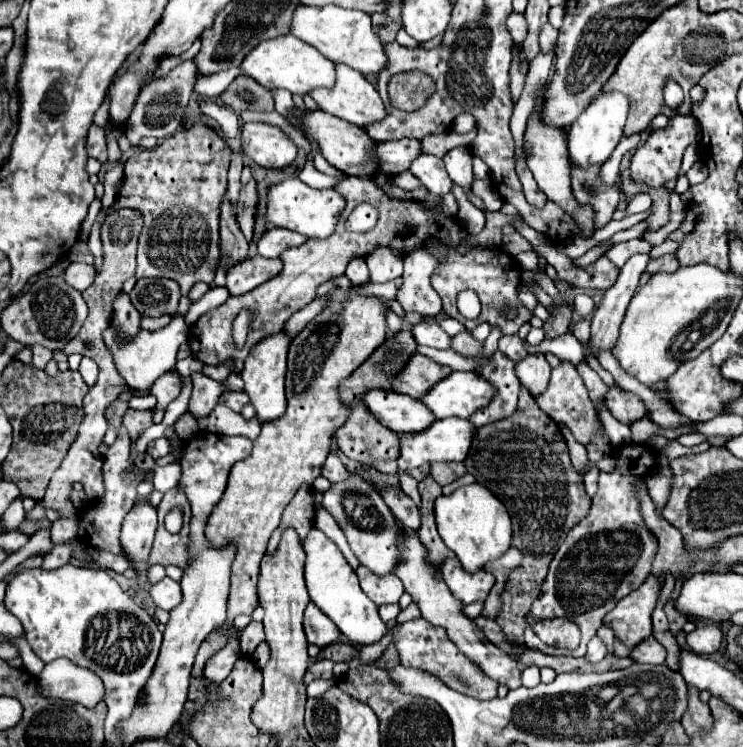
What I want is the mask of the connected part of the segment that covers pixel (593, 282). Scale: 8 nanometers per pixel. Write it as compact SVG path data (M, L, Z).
M550 263L556 271L558 271L558 277L572 283L576 289L582 289L582 291L604 291L608 287L614 285L616 277L618 277L618 267L612 265L612 263L590 263L586 267L578 267L576 263Z

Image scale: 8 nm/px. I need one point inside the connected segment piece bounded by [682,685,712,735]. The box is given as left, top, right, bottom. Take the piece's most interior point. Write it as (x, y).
(697, 718)

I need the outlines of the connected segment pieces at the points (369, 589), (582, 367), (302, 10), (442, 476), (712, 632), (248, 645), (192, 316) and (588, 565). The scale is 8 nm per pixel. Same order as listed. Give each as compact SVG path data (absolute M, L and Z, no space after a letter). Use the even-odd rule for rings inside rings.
M360 567L358 571L358 579L360 579L360 587L362 591L376 603L376 605L384 605L384 603L398 603L398 599L404 593L404 585L396 575L388 575L388 577L378 577L374 573L370 573L370 569Z
M580 363L580 365L578 365L578 373L580 373L580 377L584 379L584 385L586 385L588 393L590 393L592 403L602 401L604 393L608 391L608 385L604 385L604 381L598 377L598 373L592 371L588 363Z
M300 5L294 11L292 19L292 35L316 47L322 55L326 55L334 63L344 63L364 75L378 75L388 65L388 57L384 53L384 43L374 33L370 15L358 9L342 9L336 5L326 7L310 7Z
M432 463L430 465L430 475L436 479L436 483L440 483L442 487L456 481L458 477L462 477L466 473L464 463Z
M698 625L686 635L686 645L692 653L712 655L722 647L722 631L716 625Z
M254 621L240 633L240 647L246 657L250 657L254 653L254 649L258 647L258 643L262 643L262 641L264 641L264 631L258 629L258 623L254 623Z
M212 287L202 299L198 299L198 301L194 301L190 305L190 311L186 315L186 323L188 325L194 325L202 313L210 311L216 305L222 305L228 297L230 297L230 293L226 287Z
M628 443L620 449L612 447L612 457L616 461L616 469L600 472L598 491L592 499L590 513L570 529L566 541L554 553L548 575L542 581L540 595L528 613L530 627L524 632L524 641L530 648L548 655L584 657L588 641L602 627L604 615L610 613L622 597L638 589L648 577L658 549L656 535L646 527L640 515L640 501L634 493L634 487L642 479L626 477L626 465L630 465L636 473L650 473L658 465L658 459L654 459L654 451L638 443ZM560 615L574 619L582 631L582 645L570 654L562 654L559 648L543 643L531 629L536 621Z

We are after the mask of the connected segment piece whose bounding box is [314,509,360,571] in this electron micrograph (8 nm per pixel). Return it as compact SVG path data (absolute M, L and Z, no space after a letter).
M322 509L322 513L316 515L316 523L314 523L314 525L338 545L338 549L344 553L344 557L346 557L346 561L350 563L350 567L356 571L358 565L360 565L360 561L354 557L352 549L348 547L348 541L346 541L346 537L344 537L344 533L340 531L340 527L336 525L334 517L330 517L330 513L326 513L326 509Z

